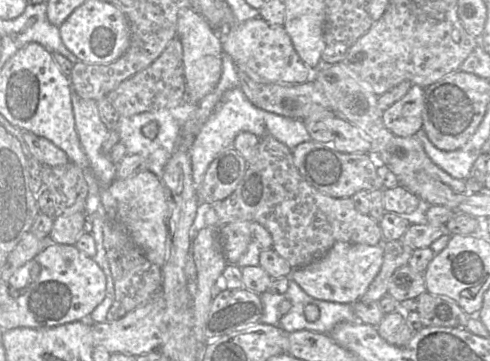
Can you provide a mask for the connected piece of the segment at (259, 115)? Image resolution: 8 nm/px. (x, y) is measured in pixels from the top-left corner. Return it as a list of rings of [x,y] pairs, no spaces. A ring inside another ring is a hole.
[[[240,86],[231,88],[226,90],[219,102],[217,103],[214,112],[207,119],[207,121],[201,126],[196,138],[190,148],[190,157],[191,157],[191,165],[192,165],[192,177],[193,183],[197,191],[198,197],[198,189],[203,182],[205,172],[209,166],[209,164],[214,160],[214,158],[224,149],[234,148],[233,142],[235,136],[240,132],[250,132],[256,135],[257,137],[262,137],[264,135],[272,135],[278,141],[286,145],[290,150],[293,150],[298,144],[312,140],[310,135],[308,134],[305,125],[302,120],[292,119],[283,117],[260,108],[255,107],[245,96]]]

